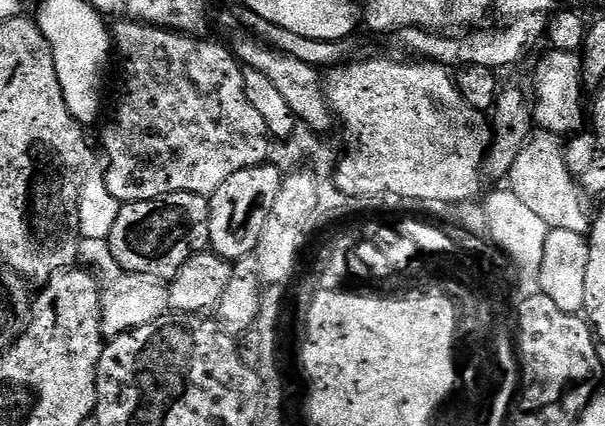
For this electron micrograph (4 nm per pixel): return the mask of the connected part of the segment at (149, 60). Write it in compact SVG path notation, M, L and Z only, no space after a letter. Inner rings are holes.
M124 18L118 19L116 23L112 25L111 36L115 41L116 59L121 59L121 89L117 92L117 109L114 110L113 117L109 120L109 125L107 125L101 132L101 144L105 147L106 154L109 155L109 164L107 163L107 171L105 173L107 190L110 191L121 204L134 204L135 202L143 202L144 200L154 200L160 196L175 194L176 192L190 192L196 196L209 198L212 197L215 190L219 190L219 186L223 186L223 182L227 182L227 178L231 178L231 174L239 174L239 170L243 170L244 168L258 168L259 165L266 163L266 161L270 159L269 144L271 145L271 137L269 135L269 131L267 130L267 122L263 122L263 117L255 111L255 106L251 106L251 102L247 102L247 90L243 90L243 78L245 77L245 73L237 57L233 55L232 51L230 51L226 45L224 48L223 45L216 44L215 41L209 40L210 38L185 36L181 32L172 32L166 28L156 28L150 24L140 24L137 20L126 20Z

